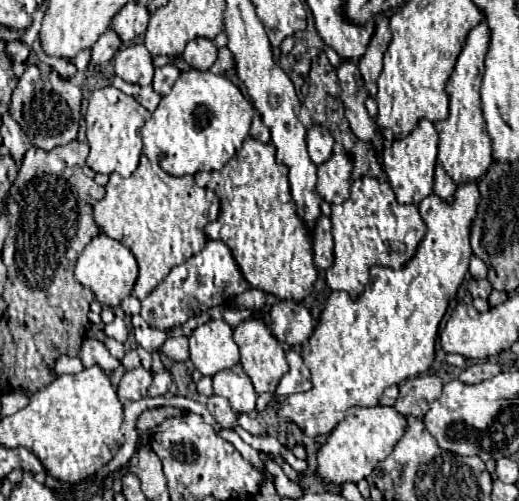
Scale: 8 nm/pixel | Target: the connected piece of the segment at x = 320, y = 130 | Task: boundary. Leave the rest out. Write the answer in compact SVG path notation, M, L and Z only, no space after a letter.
M311 126L307 130L307 146L313 164L323 164L333 154L333 136L325 126Z

